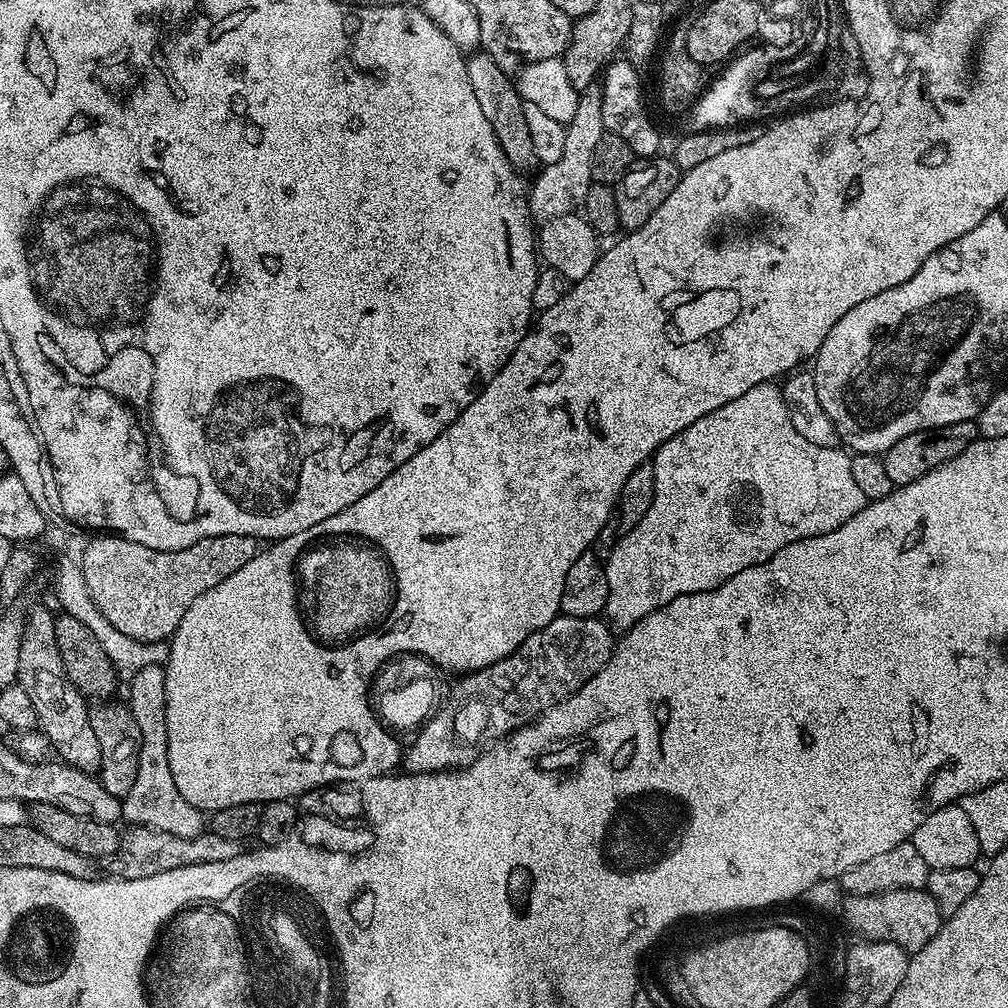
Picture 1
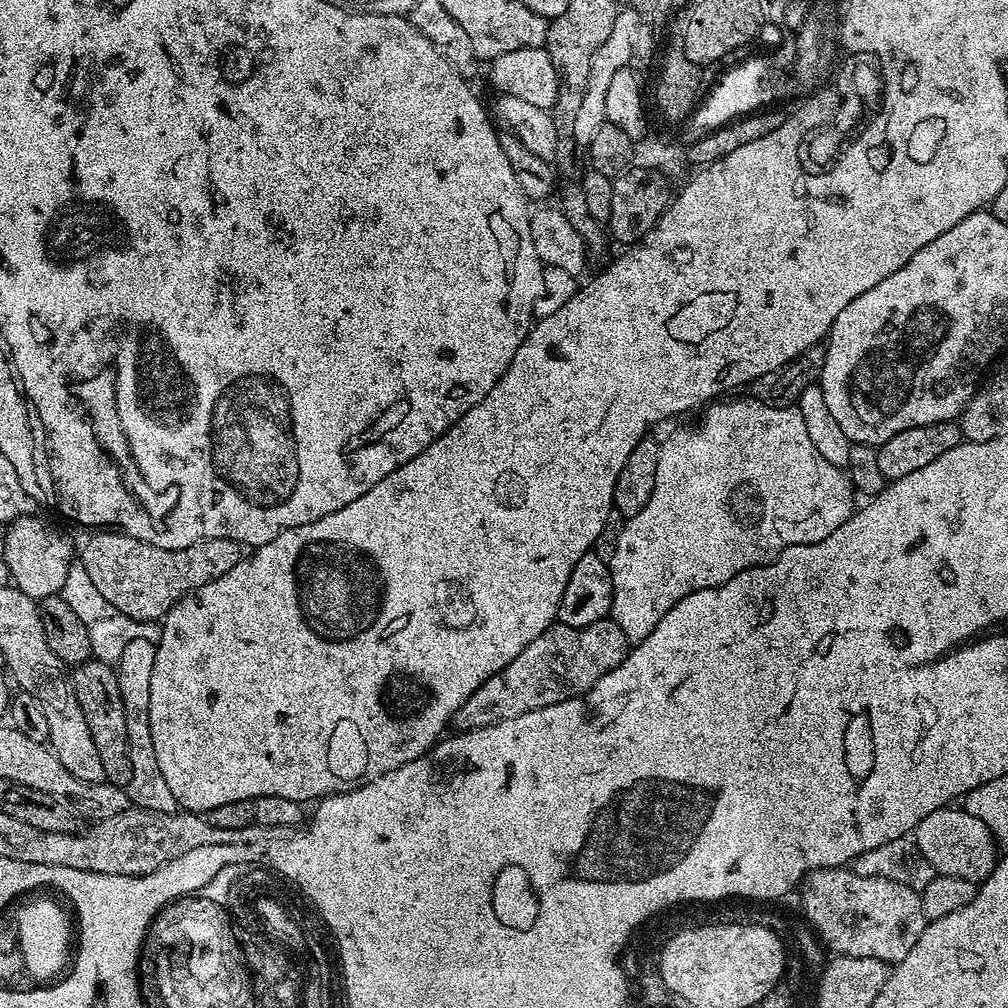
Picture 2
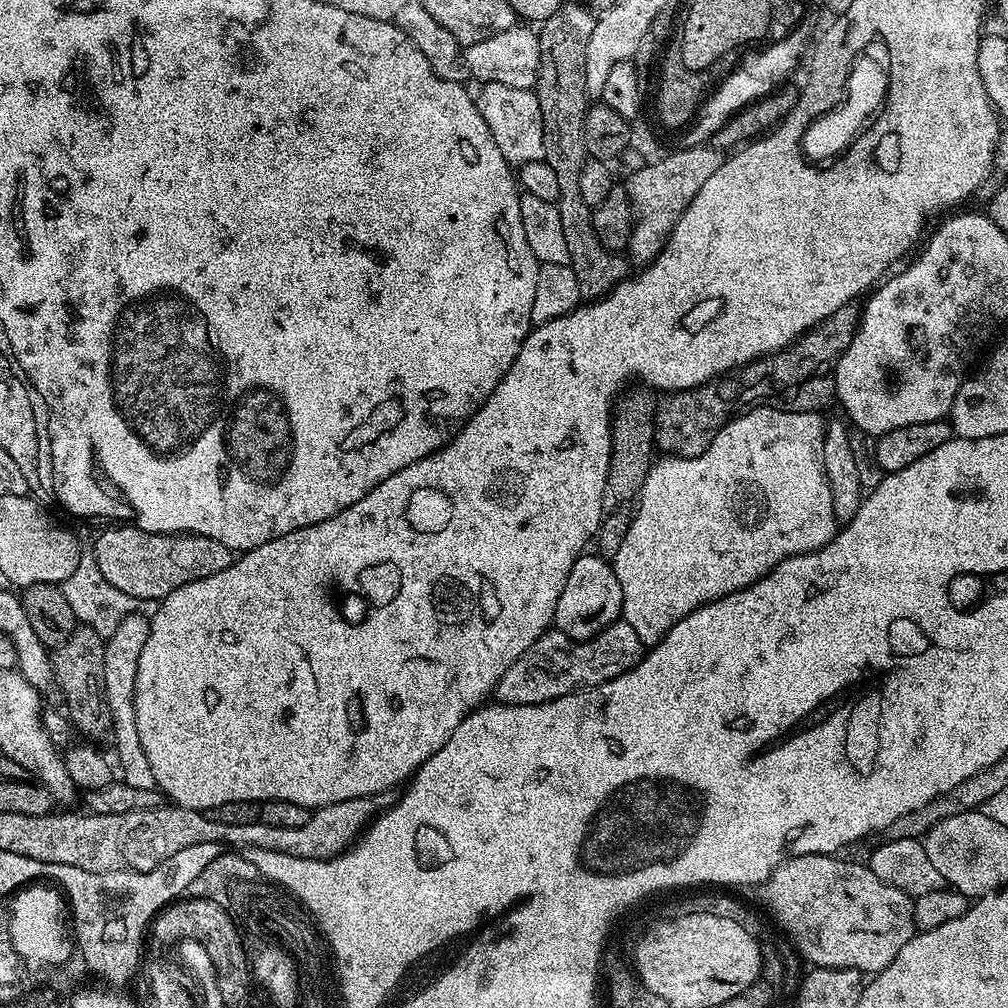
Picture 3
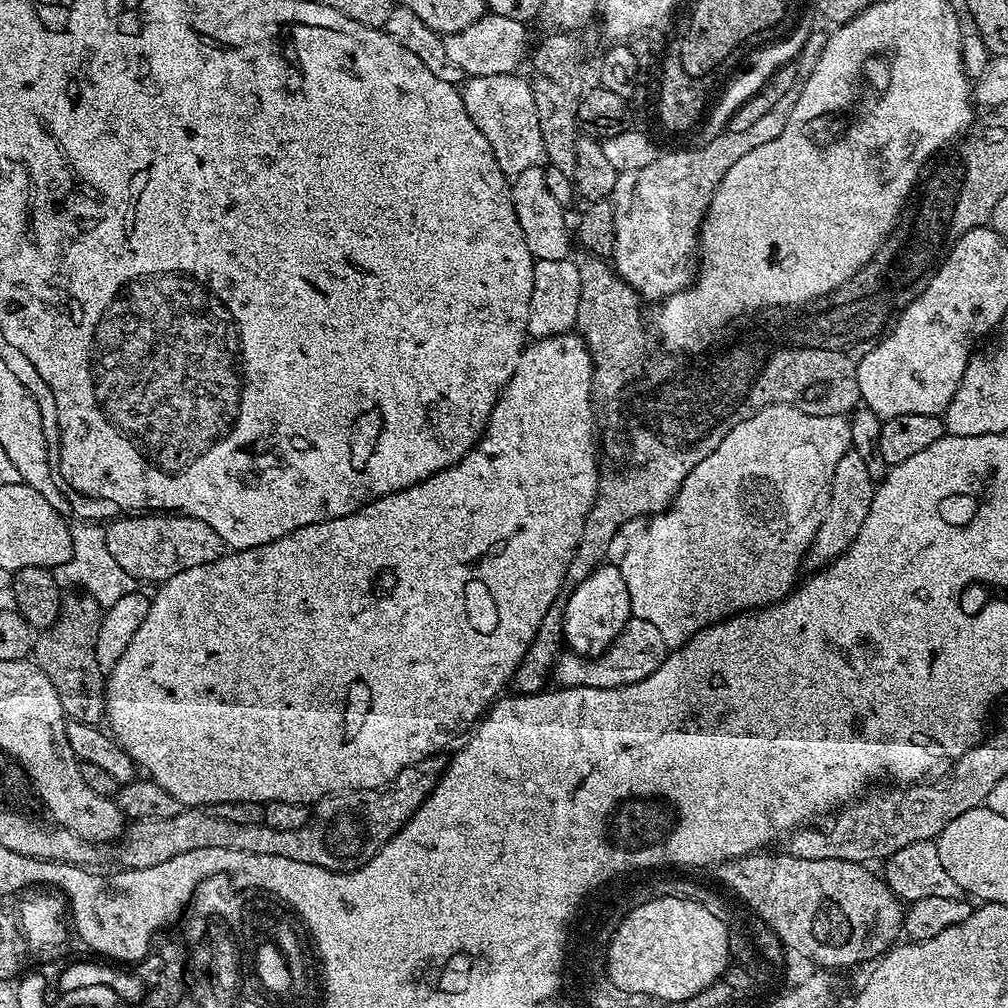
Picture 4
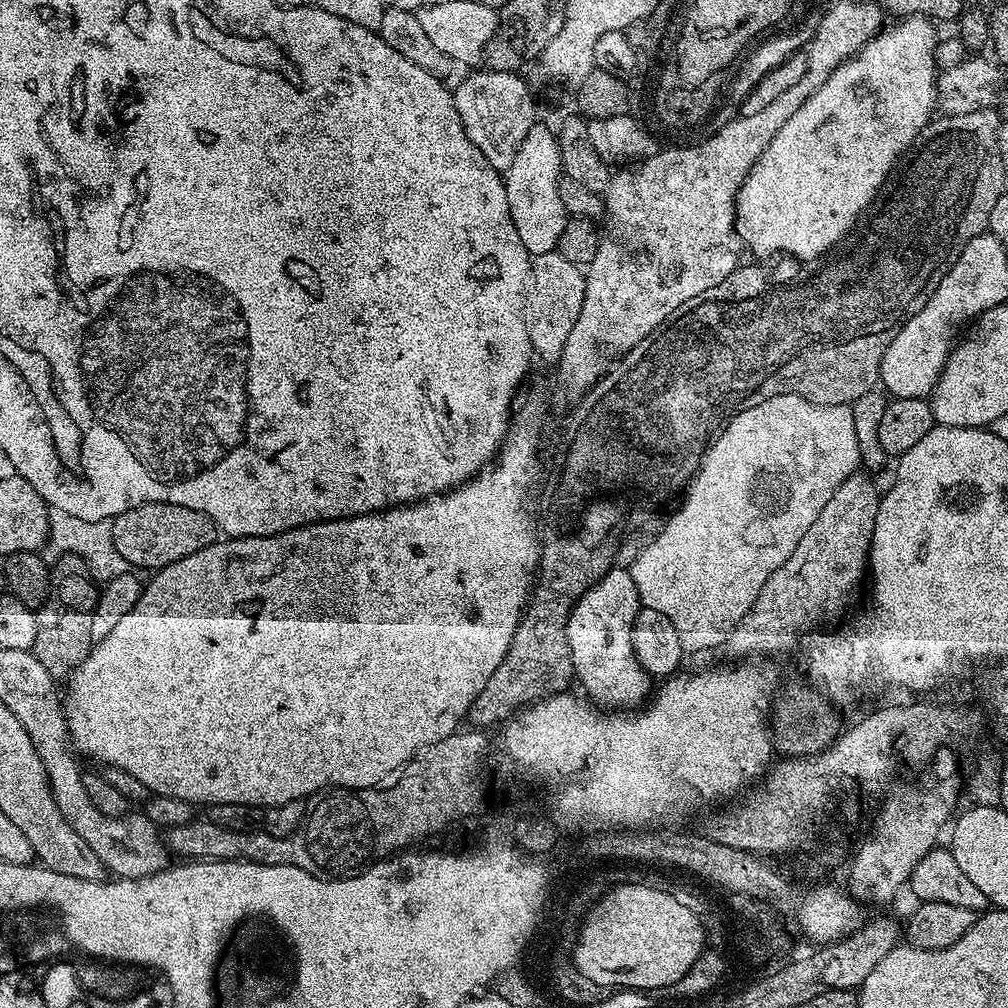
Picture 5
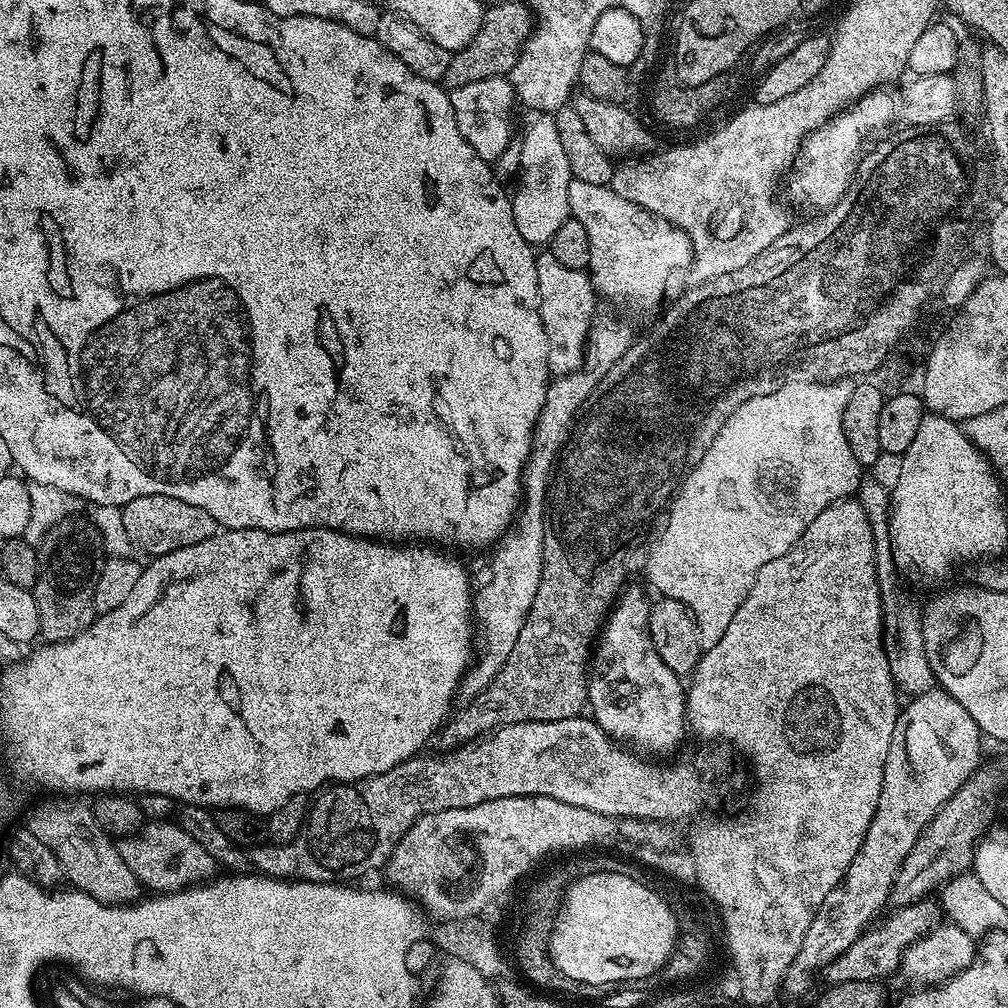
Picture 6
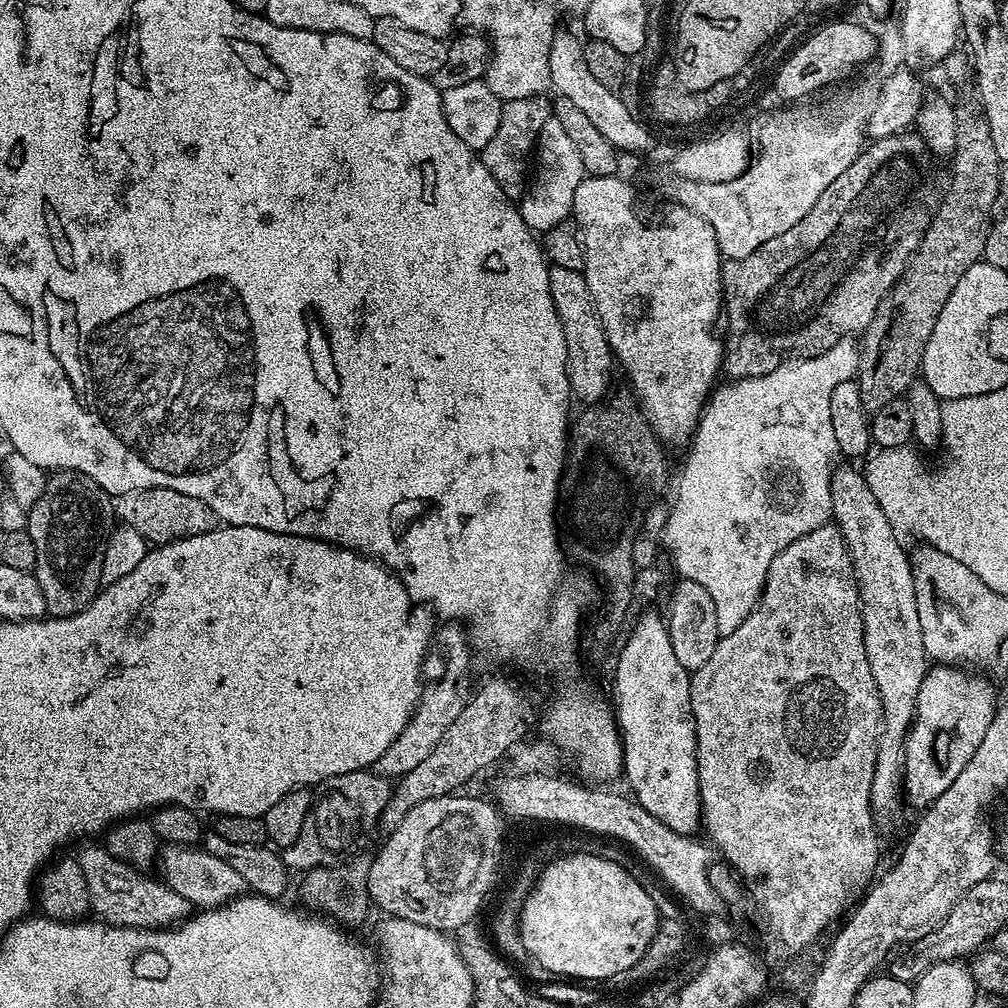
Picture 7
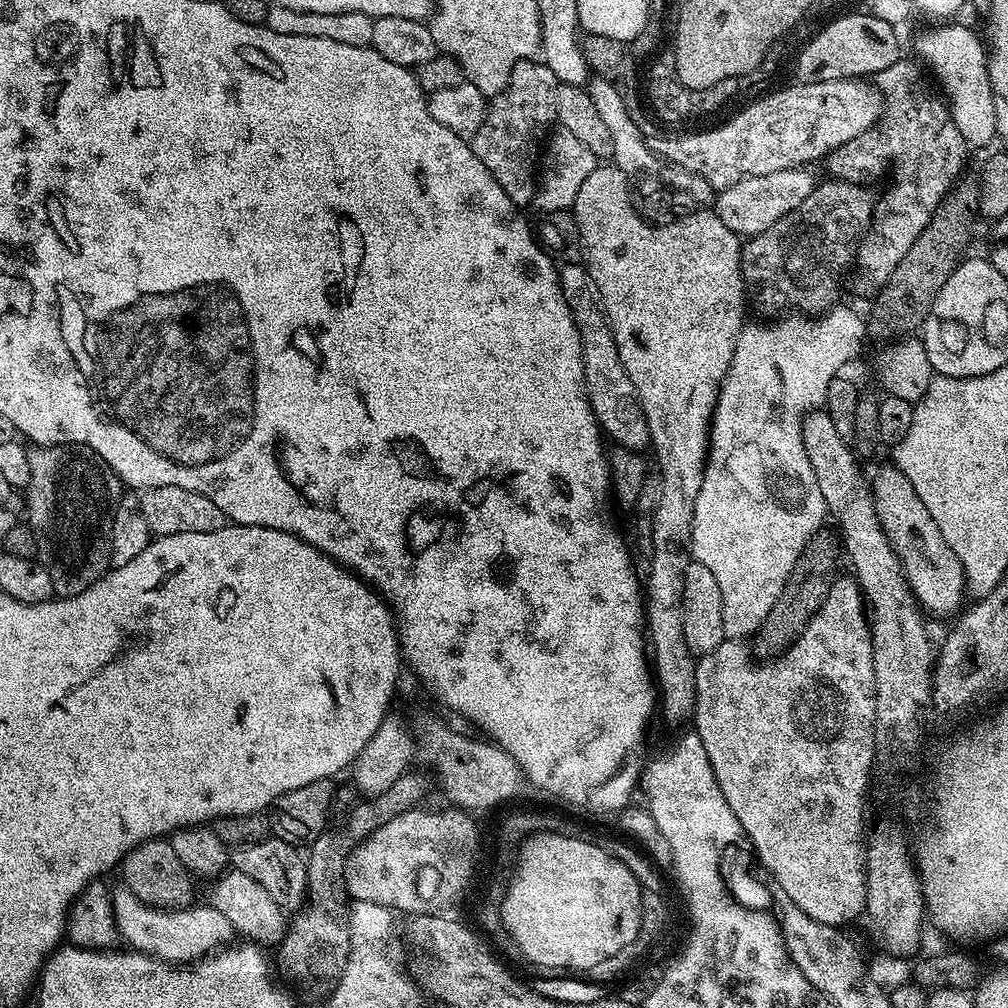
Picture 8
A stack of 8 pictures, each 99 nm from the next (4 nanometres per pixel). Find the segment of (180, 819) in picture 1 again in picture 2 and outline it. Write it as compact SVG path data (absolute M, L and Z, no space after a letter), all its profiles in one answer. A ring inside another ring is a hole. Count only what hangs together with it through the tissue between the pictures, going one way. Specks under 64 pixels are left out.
M136 638L126 646L122 658L114 665L122 706L126 710L126 738L130 750L130 782L126 791L135 807L155 812L174 812L178 805L174 794L170 794L170 786L166 786L166 778L162 778L158 758L154 758L154 737L150 734L150 677L154 674L156 647L151 640Z

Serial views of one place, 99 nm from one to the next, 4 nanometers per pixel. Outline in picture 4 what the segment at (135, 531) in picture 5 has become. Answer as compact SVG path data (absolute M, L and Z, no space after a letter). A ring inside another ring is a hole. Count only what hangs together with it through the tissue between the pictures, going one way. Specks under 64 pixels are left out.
M124 514L113 519L112 532L108 532L108 544L112 544L112 556L136 572L136 576L152 576L152 585L190 570L190 566L202 566L225 555L226 546L206 522L179 514Z

